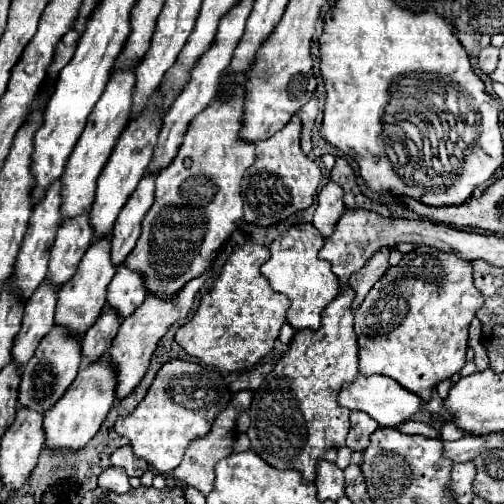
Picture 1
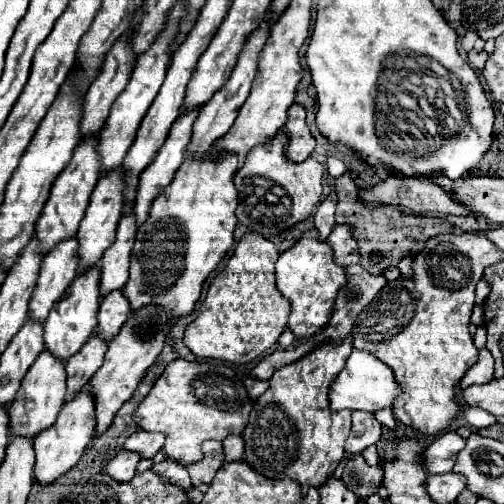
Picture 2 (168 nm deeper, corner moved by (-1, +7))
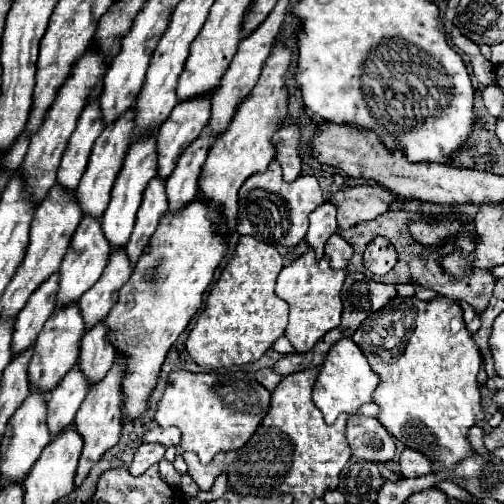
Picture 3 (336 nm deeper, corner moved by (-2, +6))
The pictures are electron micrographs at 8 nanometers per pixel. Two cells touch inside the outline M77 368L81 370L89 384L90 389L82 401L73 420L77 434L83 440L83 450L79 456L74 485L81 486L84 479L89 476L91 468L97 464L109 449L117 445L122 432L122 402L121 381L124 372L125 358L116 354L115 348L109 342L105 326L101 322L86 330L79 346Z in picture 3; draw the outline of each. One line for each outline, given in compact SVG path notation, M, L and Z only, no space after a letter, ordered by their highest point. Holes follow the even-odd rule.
M102 322L94 325L91 330L86 330L79 351L76 366L83 373L89 386L95 385L107 375L116 358L115 348L109 342Z
M116 354L115 362L105 377L95 385L91 385L89 392L82 401L73 420L77 434L83 440L83 450L79 456L74 485L81 486L84 479L89 476L91 468L97 464L109 449L117 445L122 432L122 402L121 381L124 372L125 358Z

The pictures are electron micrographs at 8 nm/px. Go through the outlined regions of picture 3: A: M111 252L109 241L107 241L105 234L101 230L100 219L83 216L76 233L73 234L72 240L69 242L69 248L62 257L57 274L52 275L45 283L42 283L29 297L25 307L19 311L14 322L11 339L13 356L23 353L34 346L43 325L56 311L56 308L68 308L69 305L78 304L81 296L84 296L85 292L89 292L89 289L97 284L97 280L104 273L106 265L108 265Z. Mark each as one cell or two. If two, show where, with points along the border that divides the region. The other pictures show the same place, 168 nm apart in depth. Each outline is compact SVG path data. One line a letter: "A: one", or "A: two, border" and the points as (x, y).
A: two, border (57, 273), (57, 288), (53, 298), (56, 307)

